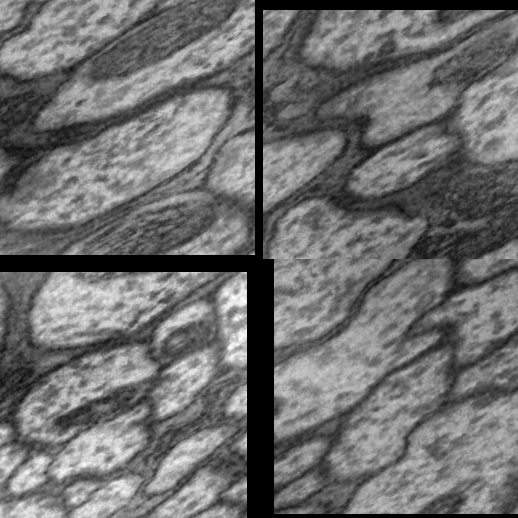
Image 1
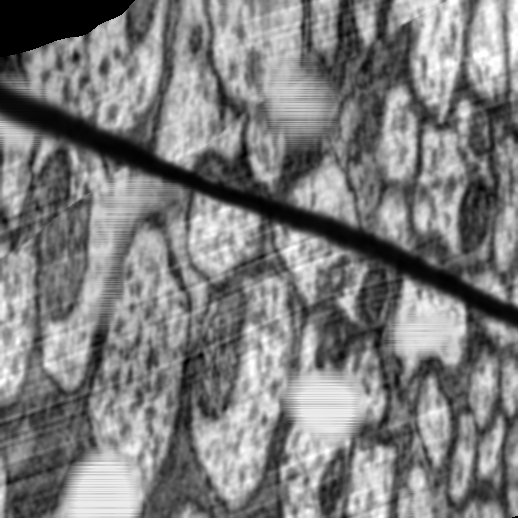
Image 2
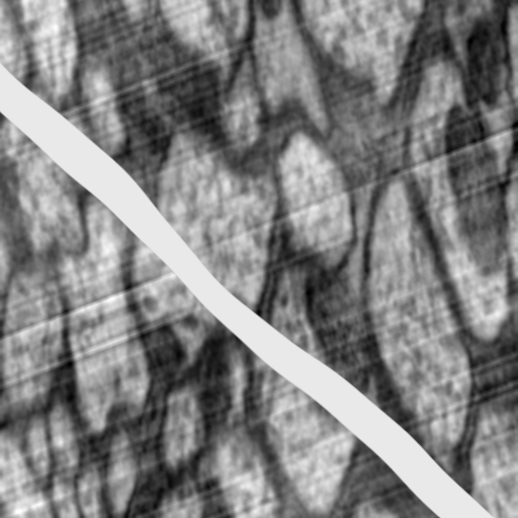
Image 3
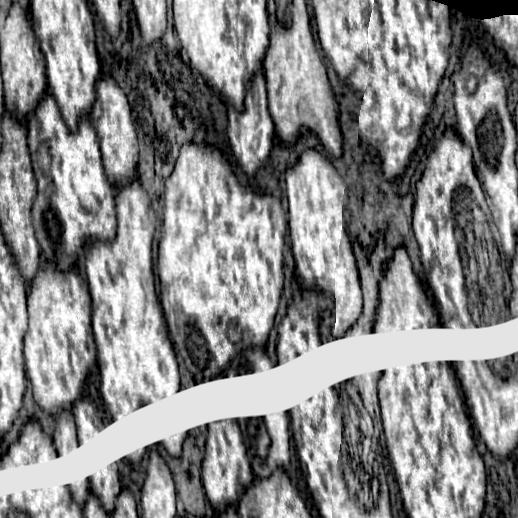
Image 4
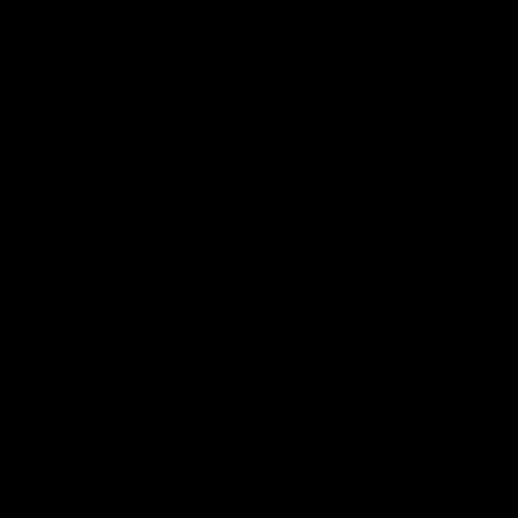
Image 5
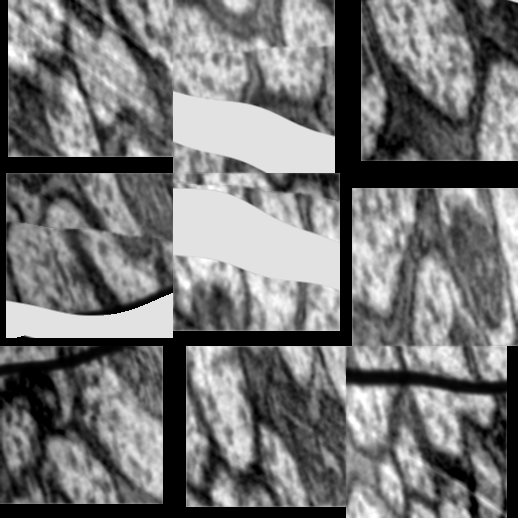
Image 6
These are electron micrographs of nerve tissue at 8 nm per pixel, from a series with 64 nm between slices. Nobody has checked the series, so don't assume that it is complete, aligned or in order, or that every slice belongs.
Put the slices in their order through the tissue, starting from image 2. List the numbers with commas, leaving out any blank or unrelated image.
2, 4, 3, 6, 1

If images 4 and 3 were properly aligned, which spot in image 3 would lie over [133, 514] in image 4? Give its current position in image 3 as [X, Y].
[94, 495]

